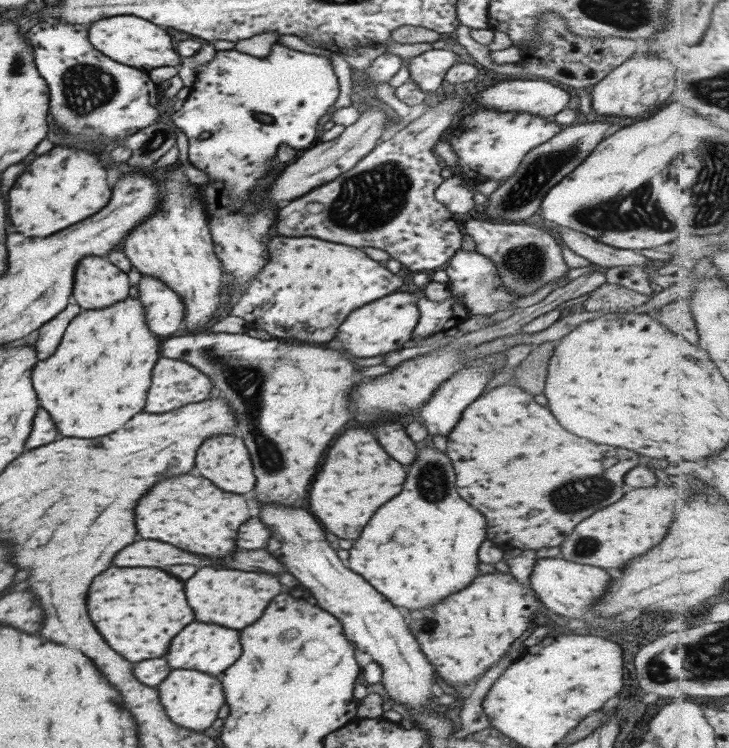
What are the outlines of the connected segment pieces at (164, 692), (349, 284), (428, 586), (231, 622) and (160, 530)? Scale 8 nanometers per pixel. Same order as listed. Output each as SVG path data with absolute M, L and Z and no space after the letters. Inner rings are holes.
M171 670L169 676L157 686L158 702L173 724L181 728L202 732L217 718L219 707L224 704L223 686L219 678L211 678L197 670Z
M275 235L267 241L267 252L267 264L247 283L246 290L243 290L239 300L233 305L230 315L239 316L244 322L251 322L255 324L255 328L261 328L277 338L293 338L301 342L327 342L335 336L337 326L345 320L345 316L351 310L393 293L403 284L403 279L391 273L384 265L373 262L361 250L347 248L343 244L331 244L309 236L285 238Z
M433 445L431 448L421 448L415 464L407 470L403 492L399 492L371 516L361 536L349 548L347 568L363 576L376 592L383 594L384 600L389 600L396 608L423 610L437 604L445 596L465 589L479 576L477 548L486 539L486 520L467 501L461 500L453 478L451 460L447 458L446 452L435 450Z
M205 566L205 568L199 568L187 582L185 582L185 598L187 598L187 604L189 608L193 610L195 614L195 620L197 622L203 622L203 624L217 624L222 628L229 628L237 632L243 631L245 626L253 624L265 610L267 602L279 594L279 590L283 590L278 582L277 576L268 573L257 574L257 572L244 572L229 568L217 568L213 570L213 567Z
M191 474L161 480L135 508L135 526L141 538L167 542L179 550L187 550L189 554L217 560L229 559L233 552L237 552L237 528L247 518L249 508L241 494L221 492L207 480Z

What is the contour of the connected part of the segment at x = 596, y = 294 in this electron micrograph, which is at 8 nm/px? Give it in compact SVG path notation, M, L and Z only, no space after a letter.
M605 282L589 293L587 299L582 302L582 306L587 312L598 309L604 309L607 312L607 310L631 309L647 300L647 296L639 294L637 291Z

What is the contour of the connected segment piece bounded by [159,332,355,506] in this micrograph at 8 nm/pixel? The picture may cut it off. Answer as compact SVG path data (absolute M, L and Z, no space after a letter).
M225 332L175 334L161 340L159 352L162 358L182 360L199 369L211 381L211 386L218 388L227 404L231 404L237 418L235 436L239 436L251 452L255 474L253 494L257 502L293 506L307 496L321 456L335 440L335 434L341 434L351 418L345 392L349 392L355 384L351 380L355 368L343 352L307 344L281 344L275 338L261 340L246 333Z

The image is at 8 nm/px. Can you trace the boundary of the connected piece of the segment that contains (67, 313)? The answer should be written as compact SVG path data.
M69 302L68 305L59 312L58 315L51 317L45 324L36 329L37 339L34 343L34 352L38 360L45 360L51 356L51 352L57 348L67 324L81 312L81 307L75 302Z

